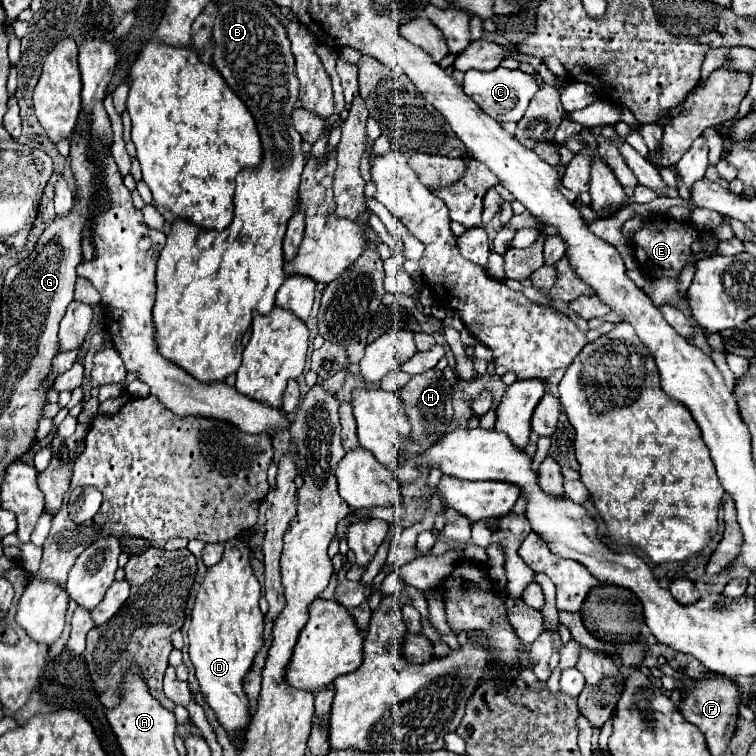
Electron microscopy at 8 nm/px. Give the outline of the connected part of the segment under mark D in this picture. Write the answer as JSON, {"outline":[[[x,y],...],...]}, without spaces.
{"outline":[[[241,538],[225,544],[223,560],[209,568],[195,606],[191,610],[189,656],[205,702],[215,712],[237,752],[247,744],[245,726],[249,722],[249,698],[245,692],[245,676],[255,656],[265,646],[265,616],[259,610],[261,584],[249,564],[249,548]]]}

